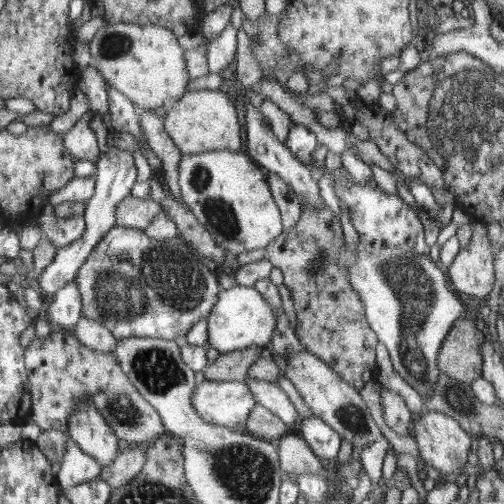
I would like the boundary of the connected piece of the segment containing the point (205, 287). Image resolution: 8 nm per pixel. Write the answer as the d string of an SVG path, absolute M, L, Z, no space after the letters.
M112 228L94 248L94 254L79 272L78 283L84 295L84 315L102 321L118 340L132 337L175 339L188 332L203 319L208 319L220 300L219 270L206 261L183 237L172 240L154 239L145 229Z

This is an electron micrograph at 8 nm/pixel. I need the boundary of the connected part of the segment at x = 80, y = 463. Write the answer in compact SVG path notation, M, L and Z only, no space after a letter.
M71 436L68 454L64 458L58 479L62 489L72 488L103 476L104 466L87 454Z

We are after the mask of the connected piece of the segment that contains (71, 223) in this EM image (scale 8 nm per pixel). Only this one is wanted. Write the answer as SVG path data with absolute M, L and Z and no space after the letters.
M49 206L40 214L40 217L46 236L50 237L60 249L71 246L72 243L80 240L87 231L86 215L60 218L56 214L56 206Z

